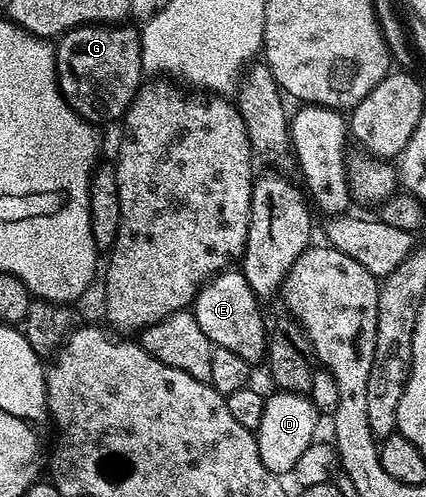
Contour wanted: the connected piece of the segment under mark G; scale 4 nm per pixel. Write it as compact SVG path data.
M115 22L81 24L63 33L54 45L59 89L68 104L95 126L106 120L115 120L118 116L119 119L126 117L127 107L139 93L145 76L140 29L123 27L127 26Z

